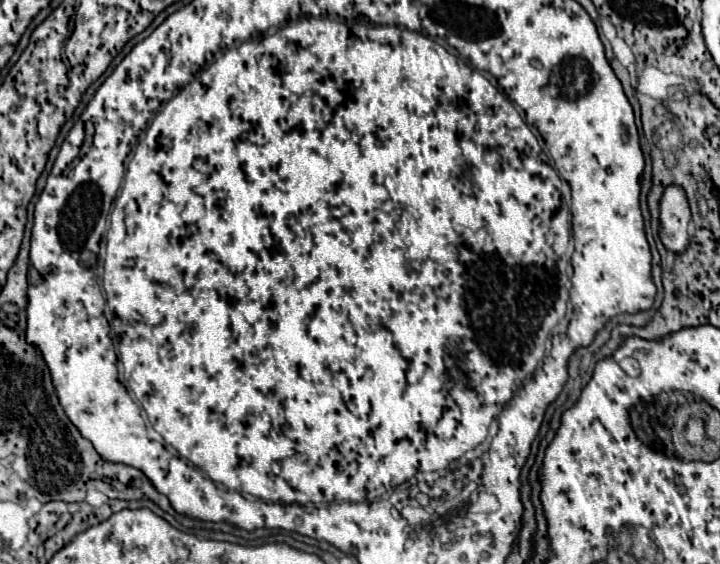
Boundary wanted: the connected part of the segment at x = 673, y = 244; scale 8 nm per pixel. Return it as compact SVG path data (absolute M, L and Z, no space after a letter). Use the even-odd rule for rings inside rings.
M667 186L659 200L659 238L671 254L679 254L689 246L687 224L691 220L689 202L681 186Z

